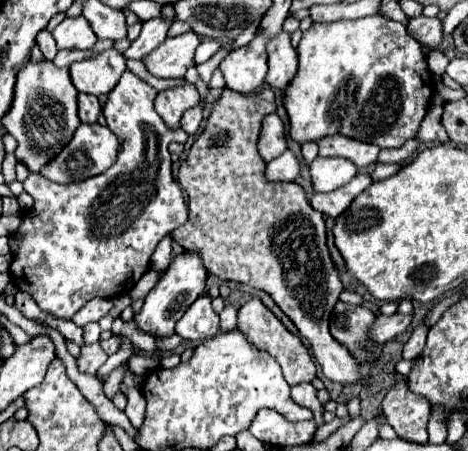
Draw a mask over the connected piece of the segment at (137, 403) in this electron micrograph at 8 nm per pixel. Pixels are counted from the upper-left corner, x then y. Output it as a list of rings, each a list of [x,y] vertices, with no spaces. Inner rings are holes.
[[[121,383],[119,391],[127,397],[127,407],[125,407],[125,415],[129,417],[133,427],[141,427],[141,421],[145,417],[145,397],[141,393],[141,389],[131,389],[129,385]]]

